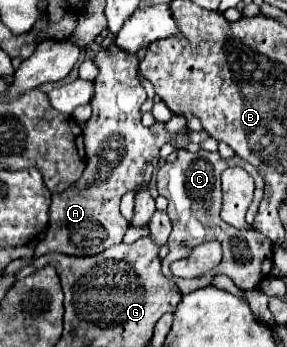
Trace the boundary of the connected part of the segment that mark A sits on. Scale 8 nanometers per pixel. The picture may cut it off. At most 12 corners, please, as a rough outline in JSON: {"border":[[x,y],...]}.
{"border":[[96,53],[82,185],[52,195],[34,257],[122,243],[122,195],[148,185],[164,143],[144,127],[138,55]]}

